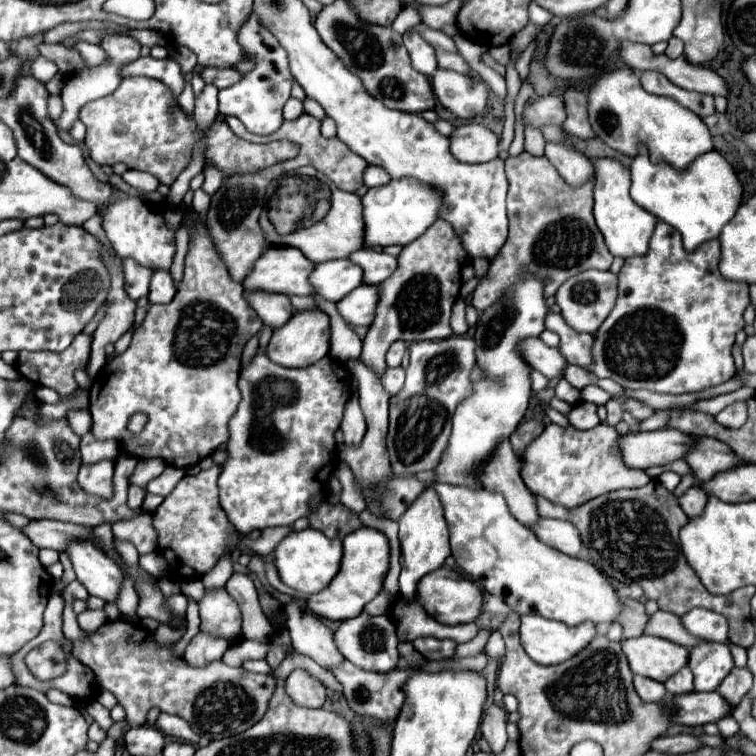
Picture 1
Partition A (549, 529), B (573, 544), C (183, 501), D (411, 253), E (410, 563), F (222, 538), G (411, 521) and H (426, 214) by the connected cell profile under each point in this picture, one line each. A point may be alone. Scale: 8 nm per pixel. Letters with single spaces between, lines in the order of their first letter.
A B
C F
D
E G
H

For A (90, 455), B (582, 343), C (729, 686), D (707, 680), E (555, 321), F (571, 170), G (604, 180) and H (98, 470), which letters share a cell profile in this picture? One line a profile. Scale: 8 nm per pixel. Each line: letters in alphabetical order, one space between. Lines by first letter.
A
B E
C
D
F
G
H

